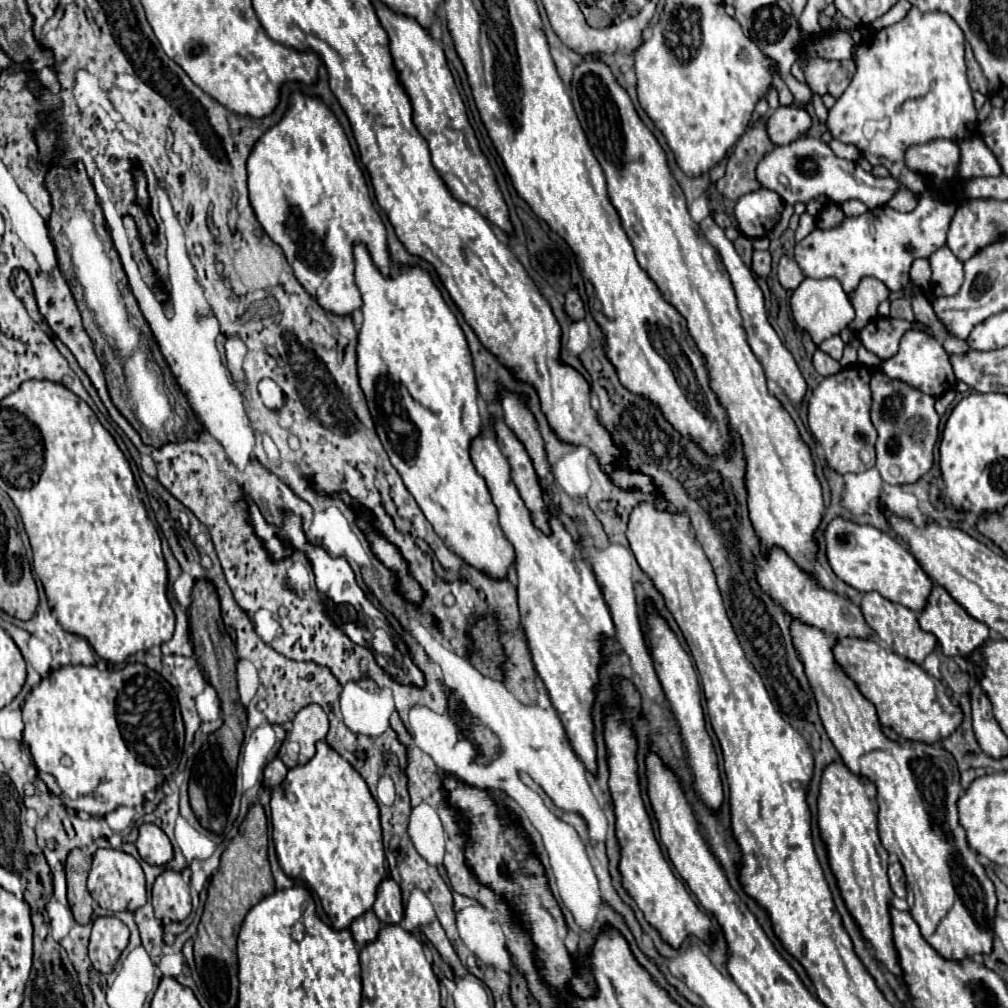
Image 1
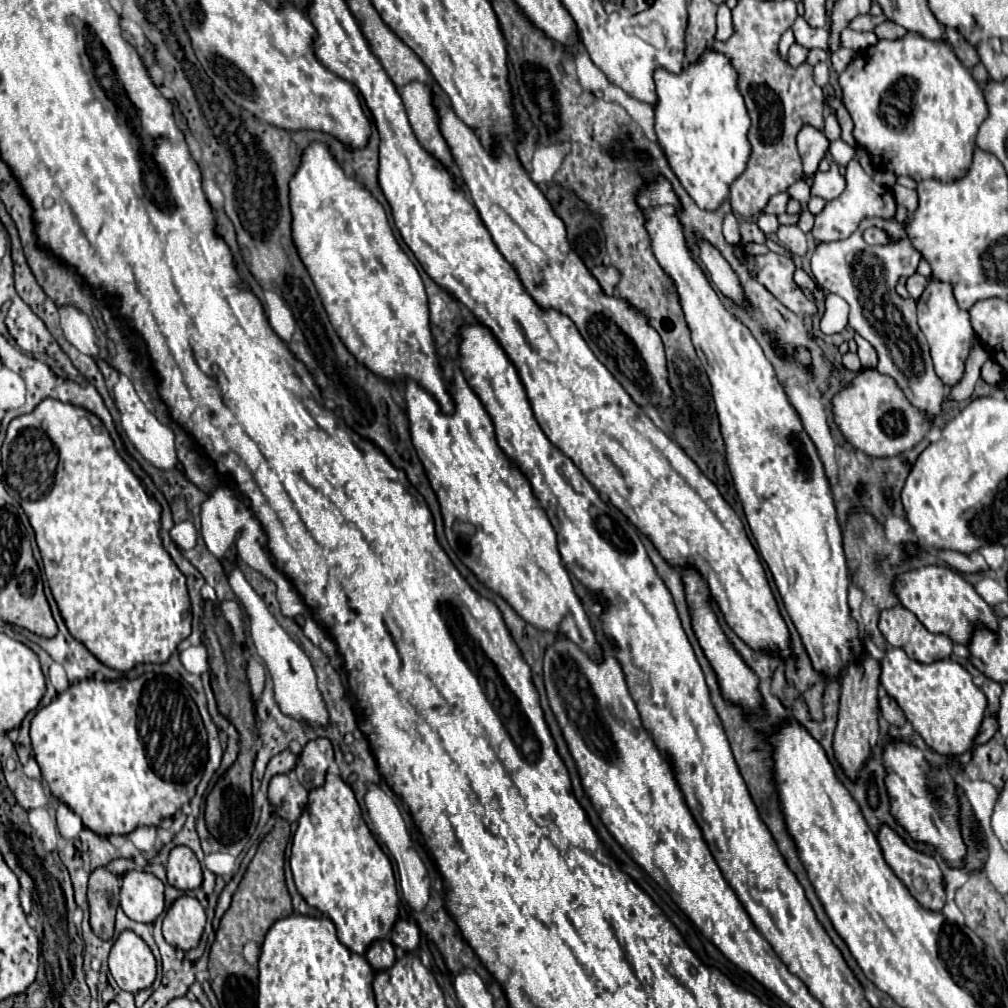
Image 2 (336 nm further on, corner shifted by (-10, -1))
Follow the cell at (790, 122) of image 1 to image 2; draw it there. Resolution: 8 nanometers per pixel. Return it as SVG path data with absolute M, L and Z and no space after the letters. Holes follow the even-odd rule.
M804 126L798 132L798 152L802 158L804 174L808 178L814 178L814 174L818 172L820 160L826 156L828 146L830 146L830 140L812 126Z

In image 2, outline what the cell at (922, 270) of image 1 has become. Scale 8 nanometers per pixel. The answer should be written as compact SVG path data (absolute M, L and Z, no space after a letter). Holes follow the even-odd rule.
M912 274L912 276L908 278L908 282L906 282L906 288L908 288L910 296L918 300L918 298L920 298L920 294L924 292L926 284L928 284L928 280L926 280L924 276L920 276L920 274Z

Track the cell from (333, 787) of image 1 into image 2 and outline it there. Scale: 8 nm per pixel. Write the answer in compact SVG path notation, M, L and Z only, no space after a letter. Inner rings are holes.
M328 772L324 786L310 792L306 812L298 820L298 830L292 838L292 856L290 866L294 874L294 882L302 898L326 914L338 930L338 940L352 952L364 956L366 950L376 942L384 940L398 920L398 890L392 872L392 864L388 856L382 852L374 836L370 834L362 810L356 802L352 788L338 776Z

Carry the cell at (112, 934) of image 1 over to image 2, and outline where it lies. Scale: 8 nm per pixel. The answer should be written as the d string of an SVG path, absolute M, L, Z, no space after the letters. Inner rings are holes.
M128 930L114 942L108 966L116 984L130 994L150 988L156 980L156 960L150 948L140 936Z

